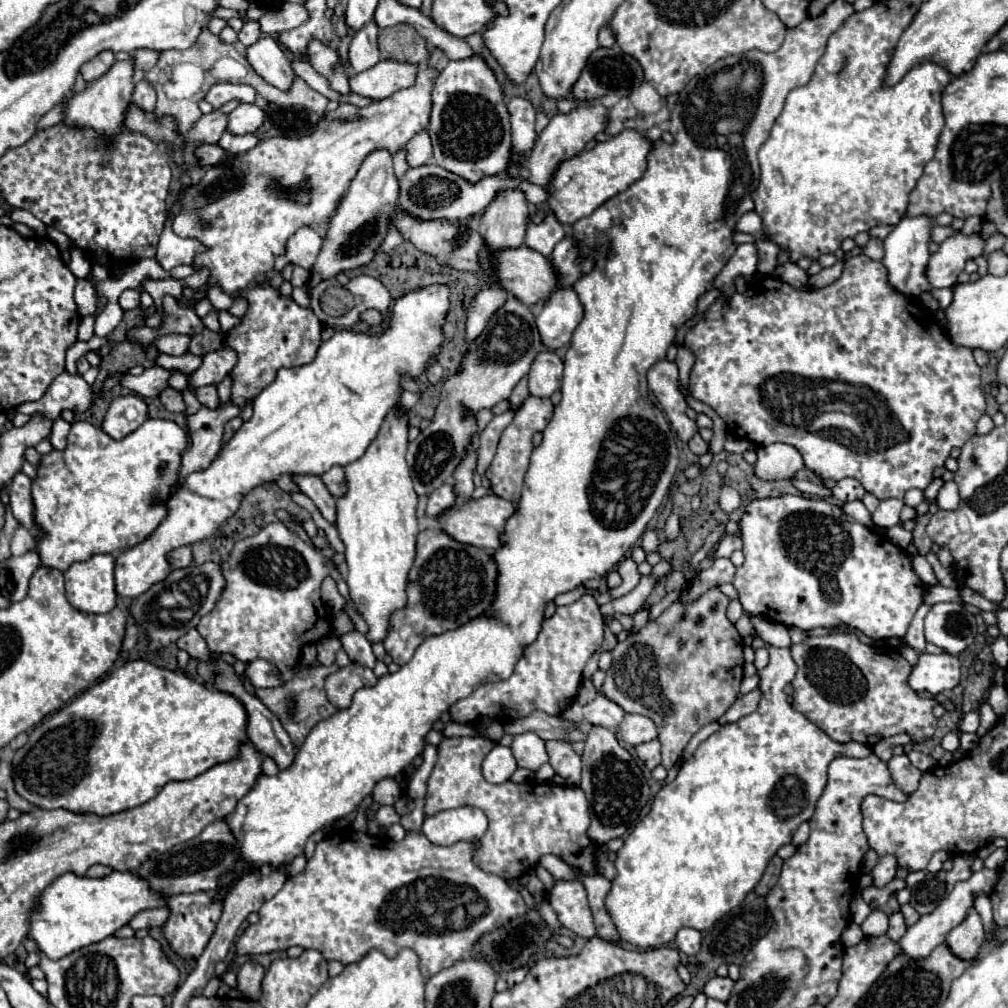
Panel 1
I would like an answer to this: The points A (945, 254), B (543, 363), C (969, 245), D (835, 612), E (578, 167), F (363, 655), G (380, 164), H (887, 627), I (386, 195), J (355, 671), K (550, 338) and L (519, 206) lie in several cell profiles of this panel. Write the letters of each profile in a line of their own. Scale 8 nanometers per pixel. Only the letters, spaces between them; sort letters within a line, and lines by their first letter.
A C
B
D H
E
F
G I
J
K
L

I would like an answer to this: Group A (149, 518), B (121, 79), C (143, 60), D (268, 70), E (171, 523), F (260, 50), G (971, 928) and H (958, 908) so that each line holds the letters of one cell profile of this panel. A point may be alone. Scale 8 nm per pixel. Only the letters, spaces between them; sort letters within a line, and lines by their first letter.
A
B
C
D F
E
G
H

